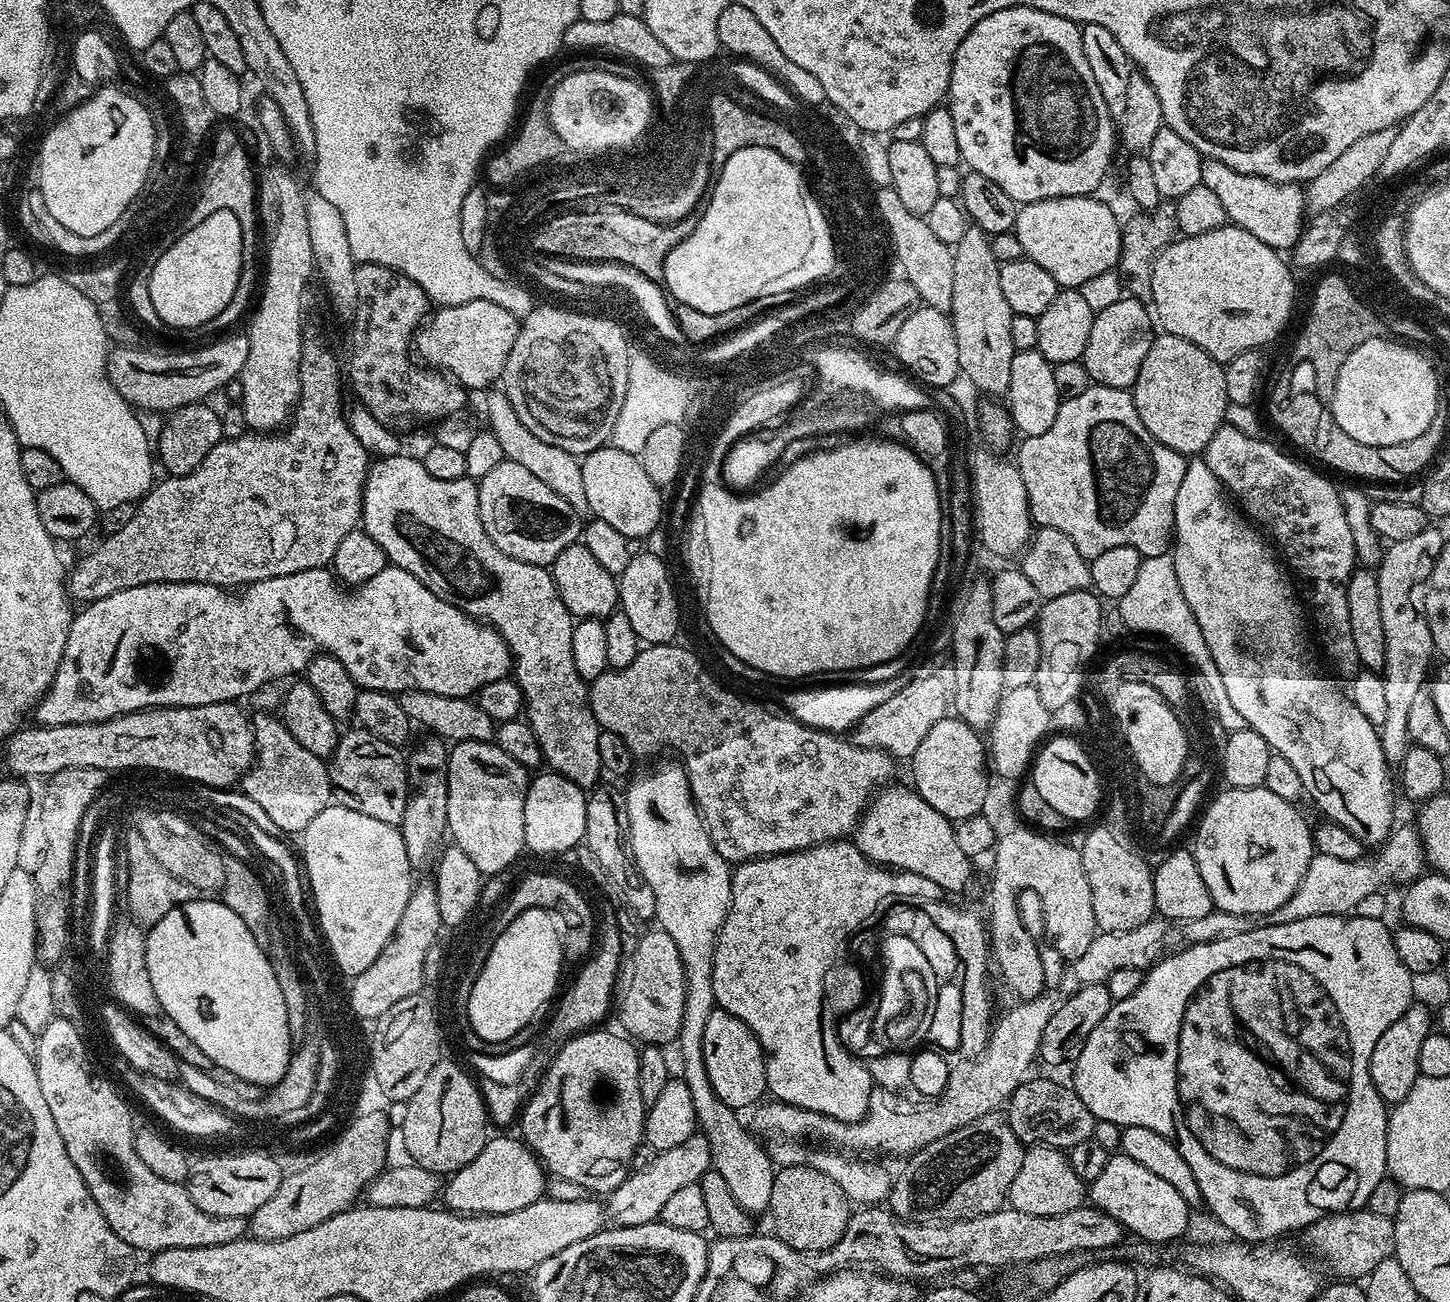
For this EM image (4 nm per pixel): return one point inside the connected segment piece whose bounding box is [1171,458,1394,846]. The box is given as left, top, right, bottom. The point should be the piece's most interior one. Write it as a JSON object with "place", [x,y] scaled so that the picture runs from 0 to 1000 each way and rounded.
{"place":[858,464]}

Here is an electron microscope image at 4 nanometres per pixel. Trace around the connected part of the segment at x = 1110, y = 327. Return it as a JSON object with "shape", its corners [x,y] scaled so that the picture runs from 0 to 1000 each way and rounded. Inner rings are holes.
{"shape":[[[779,227],[756,240],[746,274],[754,295],[780,299],[785,290],[785,284],[788,284],[788,275],[790,275],[790,269],[793,269],[796,260],[794,249],[796,252],[796,243],[792,234]]]}

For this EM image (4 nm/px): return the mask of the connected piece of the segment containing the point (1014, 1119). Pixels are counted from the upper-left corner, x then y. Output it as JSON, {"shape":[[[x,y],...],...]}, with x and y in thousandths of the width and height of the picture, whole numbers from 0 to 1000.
{"shape":[[[710,828],[699,837],[694,849],[694,856],[697,868],[699,868],[704,879],[720,879],[723,882],[736,883],[743,880],[743,877],[753,875],[756,867],[756,857],[749,853],[749,846],[743,843],[742,836],[734,833],[730,833],[728,829]]]}

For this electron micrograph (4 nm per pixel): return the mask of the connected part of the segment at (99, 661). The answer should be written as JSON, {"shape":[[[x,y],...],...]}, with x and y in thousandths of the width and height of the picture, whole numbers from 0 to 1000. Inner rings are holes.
{"shape":[[[270,435],[261,438],[258,444],[252,449],[246,449],[242,453],[235,449],[226,435],[208,438],[206,441],[197,441],[179,445],[170,449],[165,458],[165,454],[152,452],[149,449],[101,449],[92,450],[87,453],[81,453],[70,461],[63,462],[60,465],[52,471],[50,480],[46,490],[46,499],[43,502],[43,508],[36,522],[36,527],[28,535],[28,540],[23,545],[24,555],[28,558],[34,556],[63,556],[66,553],[78,553],[87,547],[97,547],[99,544],[133,544],[134,542],[145,542],[165,538],[165,535],[171,535],[179,530],[181,525],[187,522],[193,522],[201,516],[209,517],[216,504],[223,502],[236,508],[239,512],[241,521],[244,521],[246,529],[263,531],[271,533],[277,531],[296,531],[303,535],[319,535],[321,536],[328,533],[331,528],[342,522],[350,520],[354,513],[354,505],[350,494],[342,485],[341,482],[322,473],[319,469],[314,467],[310,462],[302,459],[286,441],[279,436]]]}

